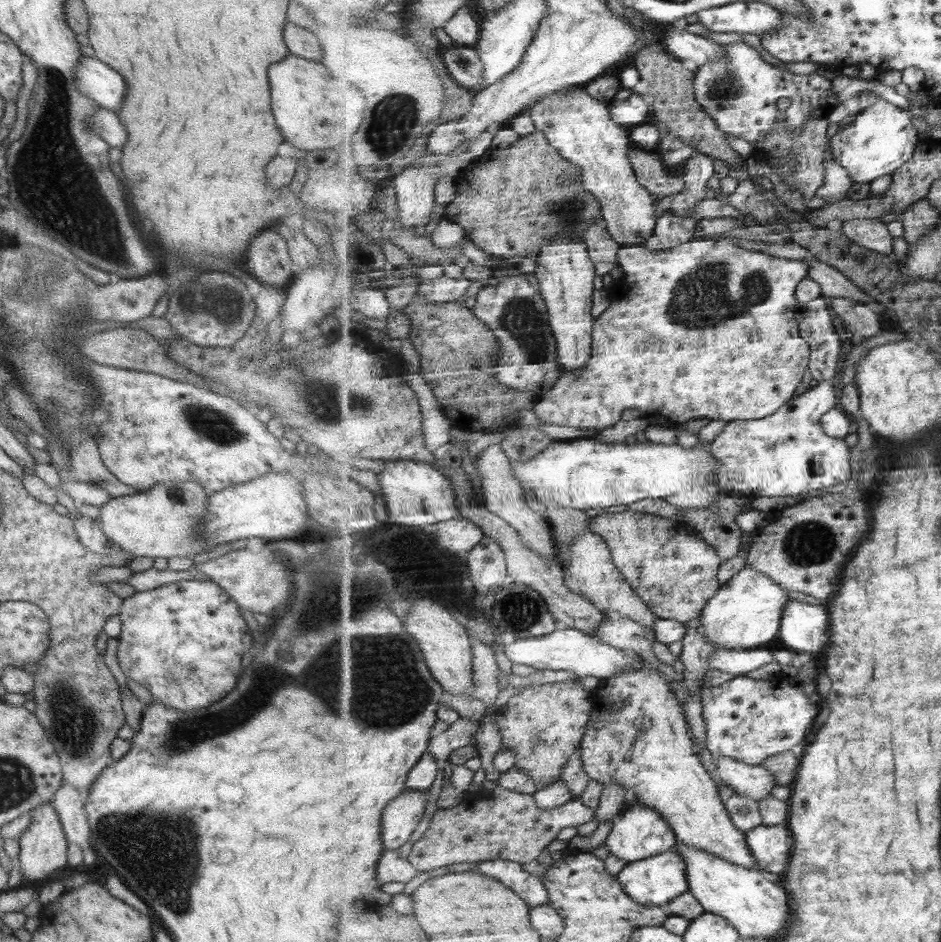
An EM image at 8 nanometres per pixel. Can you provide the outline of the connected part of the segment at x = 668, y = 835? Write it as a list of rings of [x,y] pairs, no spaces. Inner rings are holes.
[[[631,802],[623,814],[617,818],[606,839],[609,854],[624,860],[628,865],[639,860],[645,860],[655,855],[671,850],[678,843],[676,832],[657,810]]]

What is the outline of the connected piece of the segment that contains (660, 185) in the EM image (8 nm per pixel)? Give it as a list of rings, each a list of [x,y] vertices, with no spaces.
[[[631,146],[628,150],[628,157],[632,161],[633,168],[636,169],[638,180],[645,189],[649,190],[649,193],[662,199],[685,192],[687,186],[684,179],[669,174],[661,155]]]

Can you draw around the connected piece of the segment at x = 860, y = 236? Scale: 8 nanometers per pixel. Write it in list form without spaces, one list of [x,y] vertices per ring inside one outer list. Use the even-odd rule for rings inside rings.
[[[858,219],[848,221],[842,226],[842,232],[855,244],[863,248],[894,256],[894,238],[887,225],[879,219]]]

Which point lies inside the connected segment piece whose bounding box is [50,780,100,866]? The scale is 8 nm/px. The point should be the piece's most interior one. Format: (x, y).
(67, 802)

